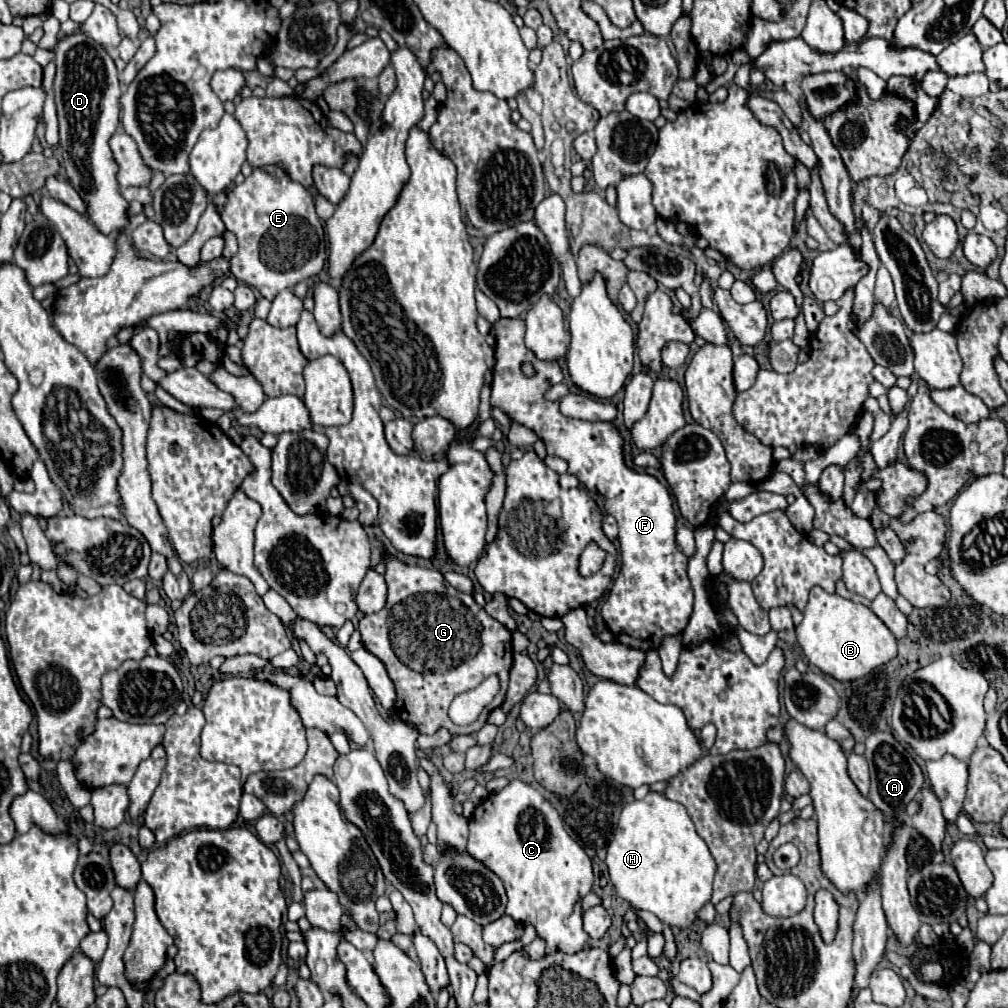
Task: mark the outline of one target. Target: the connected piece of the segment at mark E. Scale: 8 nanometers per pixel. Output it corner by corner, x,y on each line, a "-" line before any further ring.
281,167
255,169
229,195
217,193
213,203
221,207
221,219
239,239
239,251
231,257
231,273
237,281
253,287
261,297
273,301
283,289
317,275
327,259
325,233
315,213
313,195
293,181

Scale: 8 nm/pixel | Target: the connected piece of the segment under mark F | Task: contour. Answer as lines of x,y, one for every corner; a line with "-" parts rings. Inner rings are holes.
499,319
497,327
497,349
495,349
495,367
493,367
493,385
491,385
491,405
499,407
503,413
511,417
511,421
521,423
525,427
531,427
539,439
547,447
547,455
557,455
569,463
569,473
573,473
579,483
583,483
587,489
591,485
597,489
597,493
603,497
605,509
609,515
617,519
619,525
619,549
621,549
621,573
613,583
613,589
609,593
609,599
601,607
601,617
607,625
607,629
613,633
613,637
631,647
631,649
659,649
663,643
663,637
679,635
683,633
685,625
689,623
689,617
693,613
693,587
687,577
687,557
679,551
675,543
675,525
677,517
673,511
673,501
669,497
669,491
665,485
661,485
651,475
641,475
633,469
629,469
623,463
623,439
619,431
613,427
613,423
591,423
581,419
571,419
561,415
557,401
547,401
543,397
545,389
553,383
561,383
563,373
559,369
557,361
545,363
537,361
533,353
523,343
523,329
525,323
521,319
-
529,361
535,369
535,375
523,373
523,363

